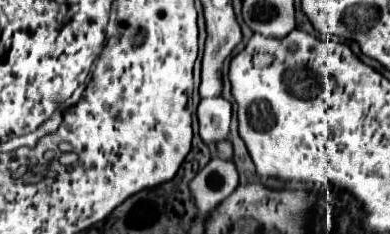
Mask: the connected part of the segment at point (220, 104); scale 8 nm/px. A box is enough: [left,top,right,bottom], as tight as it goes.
[197,97,231,145]

